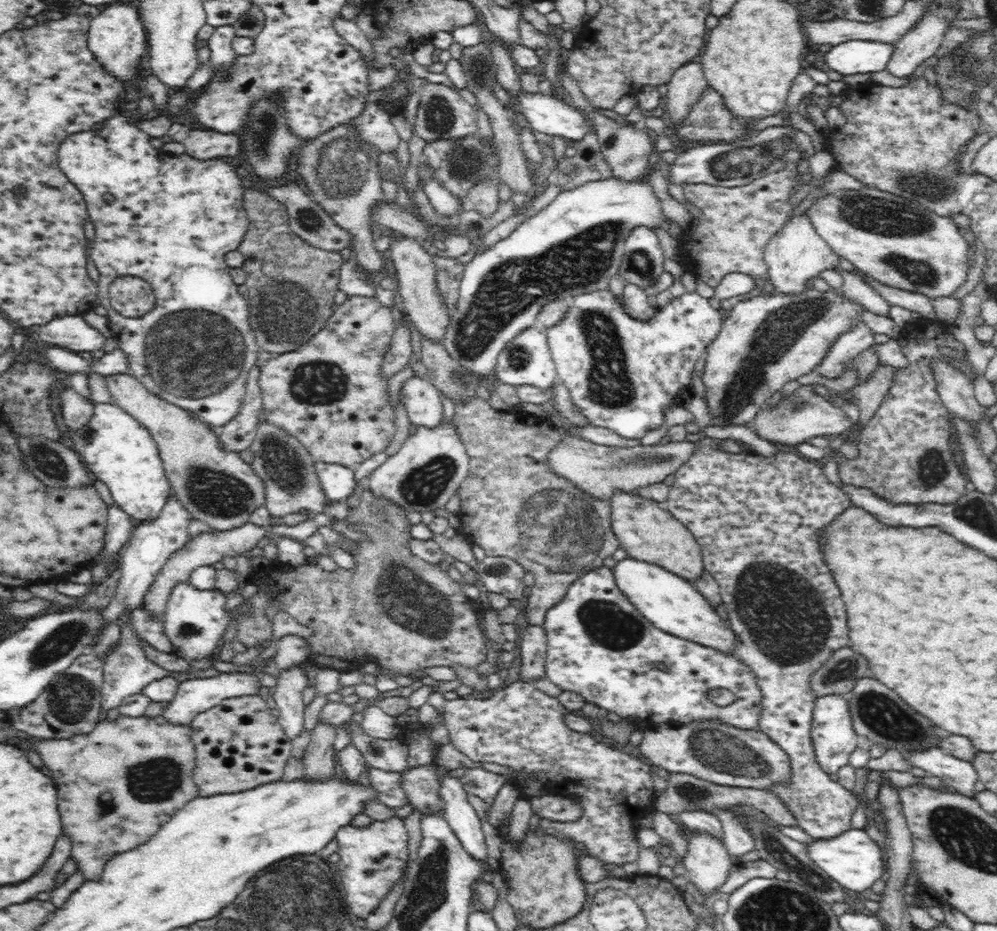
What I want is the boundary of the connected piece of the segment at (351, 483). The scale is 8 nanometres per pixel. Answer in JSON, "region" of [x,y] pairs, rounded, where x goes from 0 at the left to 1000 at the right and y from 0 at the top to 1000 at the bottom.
{"region":[[[317,496],[315,506],[319,510],[321,523],[329,538],[347,537],[354,531],[358,522],[355,516],[355,503],[349,503],[343,498],[329,498]]]}

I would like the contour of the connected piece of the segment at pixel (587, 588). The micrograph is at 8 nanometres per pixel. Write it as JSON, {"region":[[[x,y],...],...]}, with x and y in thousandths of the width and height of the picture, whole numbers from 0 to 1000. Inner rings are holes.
{"region":[[[605,606],[573,627],[566,643],[550,655],[545,675],[549,683],[548,727],[565,742],[582,745],[587,754],[594,754],[626,772],[651,772],[655,779],[716,774],[743,784],[757,784],[761,780],[765,763],[764,742],[757,722],[736,702],[728,704],[715,695],[680,685],[655,672],[622,637],[615,612]],[[712,739],[728,739],[738,750],[729,758],[718,757],[709,749]]]}

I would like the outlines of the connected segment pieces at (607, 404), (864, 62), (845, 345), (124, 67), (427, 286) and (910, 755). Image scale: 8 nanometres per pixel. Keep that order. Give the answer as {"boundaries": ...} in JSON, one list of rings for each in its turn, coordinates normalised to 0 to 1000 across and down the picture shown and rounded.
{"boundaries":[[[[608,309],[572,320],[568,339],[558,350],[546,356],[560,408],[570,417],[574,433],[581,441],[596,458],[612,461],[624,470],[642,472],[650,462],[664,458],[670,438],[684,435],[682,421],[693,417],[696,391],[724,354],[725,343],[722,333],[716,332],[712,322],[698,313],[688,313],[660,331],[654,342],[640,344],[626,333],[623,319]]],[[[851,44],[822,60],[821,70],[845,81],[883,77],[897,58],[897,48],[879,44]]],[[[860,346],[854,356],[847,357],[839,363],[839,367],[835,369],[835,374],[817,397],[829,407],[843,406],[851,397],[848,391],[853,386],[878,369],[877,359],[868,347]]],[[[114,3],[103,6],[100,15],[90,23],[87,48],[106,77],[113,79],[121,87],[134,84],[142,62],[148,60],[147,33],[137,8],[130,5],[130,3]]],[[[398,253],[394,255],[391,277],[397,289],[397,300],[399,302],[399,313],[406,327],[407,338],[413,348],[419,353],[422,361],[436,367],[443,366],[443,361],[447,359],[447,353],[451,348],[451,337],[449,337],[448,325],[445,324],[443,315],[439,313],[437,305],[436,284],[433,274],[429,273],[422,264],[421,258],[414,255]]],[[[941,801],[933,806],[905,808],[914,823],[925,825],[933,834],[941,834],[947,842],[967,855],[977,856],[981,828],[970,816],[951,811]]]]}

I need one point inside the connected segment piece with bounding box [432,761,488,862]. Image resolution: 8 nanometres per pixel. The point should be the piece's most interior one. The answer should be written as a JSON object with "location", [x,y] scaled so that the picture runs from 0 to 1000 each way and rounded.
{"location":[462,876]}

